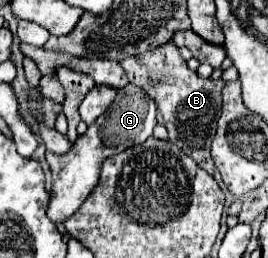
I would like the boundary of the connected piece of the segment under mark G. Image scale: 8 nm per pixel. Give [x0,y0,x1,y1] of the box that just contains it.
[47,84,155,224]

